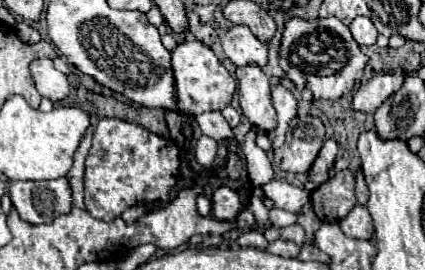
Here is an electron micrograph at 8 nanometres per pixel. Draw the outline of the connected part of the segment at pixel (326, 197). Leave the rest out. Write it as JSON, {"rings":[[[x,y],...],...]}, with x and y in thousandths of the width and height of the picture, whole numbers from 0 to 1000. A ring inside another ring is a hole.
{"rings":[[[809,626],[729,715],[729,759],[753,819],[795,826],[838,759],[833,648]]]}

